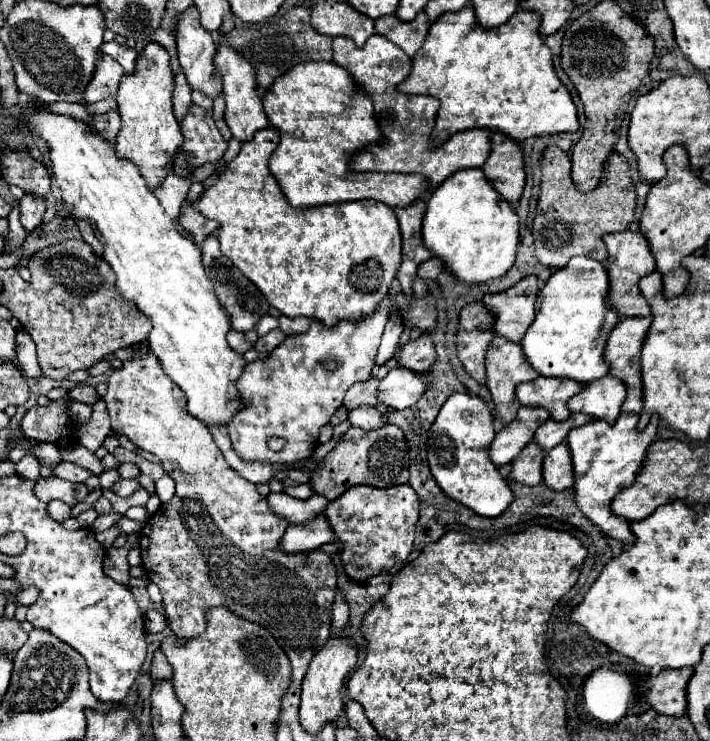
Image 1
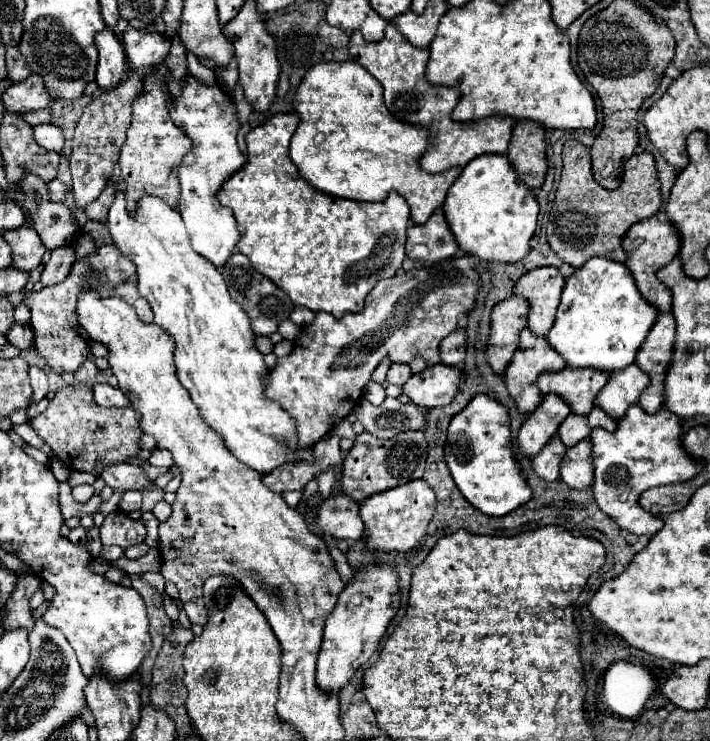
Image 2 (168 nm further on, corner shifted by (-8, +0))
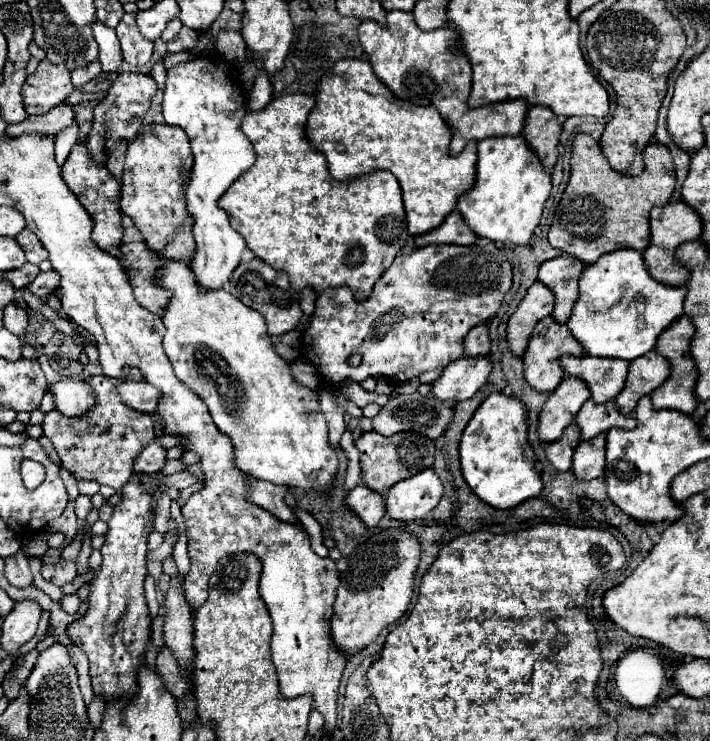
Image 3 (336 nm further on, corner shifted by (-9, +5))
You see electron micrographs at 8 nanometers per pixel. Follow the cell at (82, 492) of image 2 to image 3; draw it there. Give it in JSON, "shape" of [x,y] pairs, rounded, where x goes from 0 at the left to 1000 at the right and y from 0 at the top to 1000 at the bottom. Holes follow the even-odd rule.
{"shape":[[[113,667],[113,669],[107,672],[107,696],[110,696],[110,702],[113,702],[113,704],[121,702],[121,696],[124,696],[127,688],[130,688],[130,677],[127,677],[127,672],[118,669],[118,667]]]}

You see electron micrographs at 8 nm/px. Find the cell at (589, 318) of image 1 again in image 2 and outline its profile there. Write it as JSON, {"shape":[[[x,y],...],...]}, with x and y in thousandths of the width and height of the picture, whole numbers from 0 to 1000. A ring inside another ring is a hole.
{"shape":[[[835,347],[799,377],[785,430],[770,457],[799,484],[801,495],[872,501],[894,487],[925,425],[928,417],[900,395],[880,355]]]}

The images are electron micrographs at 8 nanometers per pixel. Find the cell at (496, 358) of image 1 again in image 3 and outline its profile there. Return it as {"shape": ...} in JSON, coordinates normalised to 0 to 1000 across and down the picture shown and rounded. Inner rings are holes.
{"shape":[[[775,426],[761,432],[744,459],[744,470],[735,480],[738,486],[738,510],[741,510],[741,518],[749,521],[755,529],[777,529],[789,513],[792,513],[792,502],[789,502],[789,491],[786,491],[786,483],[794,480],[794,478],[803,478],[803,480],[817,480],[823,475],[817,475],[817,464],[811,464],[811,459],[806,459],[806,453],[800,453],[800,443],[794,443],[792,437],[783,437]]]}

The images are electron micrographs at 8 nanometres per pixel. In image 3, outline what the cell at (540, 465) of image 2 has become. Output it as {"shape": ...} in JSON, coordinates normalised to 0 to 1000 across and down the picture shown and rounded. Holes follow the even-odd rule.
{"shape":[[[803,572],[786,594],[769,599],[769,618],[775,621],[775,626],[783,634],[797,637],[797,634],[803,634],[806,610],[811,607],[814,596],[817,596],[817,580],[811,578],[811,572]]]}

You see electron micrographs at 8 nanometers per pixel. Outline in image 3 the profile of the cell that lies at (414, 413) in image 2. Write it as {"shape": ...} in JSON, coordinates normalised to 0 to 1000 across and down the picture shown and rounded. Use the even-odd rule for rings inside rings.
{"shape":[[[563,532],[544,543],[535,556],[524,564],[524,575],[538,588],[552,588],[566,580],[600,583],[603,591],[614,594],[625,586],[631,567],[637,561],[637,548],[614,540],[608,532],[594,534]]]}

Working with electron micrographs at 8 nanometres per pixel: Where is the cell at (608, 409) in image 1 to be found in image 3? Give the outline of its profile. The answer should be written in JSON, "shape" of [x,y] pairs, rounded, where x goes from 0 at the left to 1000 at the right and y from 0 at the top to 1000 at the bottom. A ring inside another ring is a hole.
{"shape":[[[924,472],[913,475],[913,480],[901,480],[901,486],[890,486],[882,507],[879,526],[865,537],[870,556],[887,559],[896,551],[896,543],[924,526],[938,507],[944,505],[944,491]]]}

